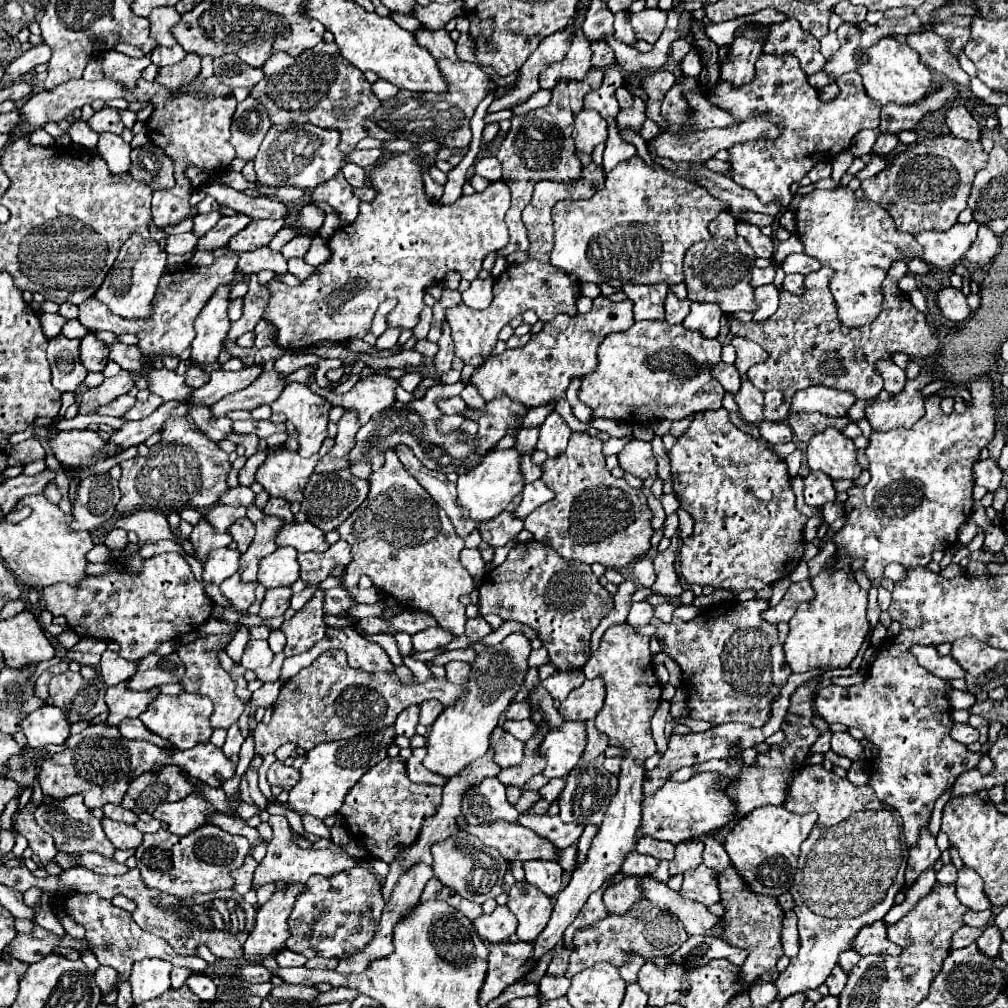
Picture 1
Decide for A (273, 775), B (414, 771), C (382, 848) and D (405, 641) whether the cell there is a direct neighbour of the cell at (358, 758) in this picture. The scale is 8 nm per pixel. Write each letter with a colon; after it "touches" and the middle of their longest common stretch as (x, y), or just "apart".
A: touches (298, 779)
B: apart
C: touches (357, 781)
D: apart

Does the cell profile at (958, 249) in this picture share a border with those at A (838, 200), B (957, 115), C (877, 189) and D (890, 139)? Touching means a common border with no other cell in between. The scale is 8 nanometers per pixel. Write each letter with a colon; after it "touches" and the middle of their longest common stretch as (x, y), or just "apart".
A: touches (920, 246)
B: apart
C: touches (935, 229)
D: apart

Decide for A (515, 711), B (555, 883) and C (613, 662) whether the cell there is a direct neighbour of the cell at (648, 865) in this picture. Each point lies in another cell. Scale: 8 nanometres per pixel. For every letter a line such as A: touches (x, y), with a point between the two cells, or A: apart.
A: apart
B: apart
C: touches (625, 859)

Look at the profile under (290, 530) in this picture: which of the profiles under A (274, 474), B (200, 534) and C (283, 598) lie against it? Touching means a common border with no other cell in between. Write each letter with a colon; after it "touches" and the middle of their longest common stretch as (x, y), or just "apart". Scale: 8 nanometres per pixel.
A: apart
B: apart
C: apart

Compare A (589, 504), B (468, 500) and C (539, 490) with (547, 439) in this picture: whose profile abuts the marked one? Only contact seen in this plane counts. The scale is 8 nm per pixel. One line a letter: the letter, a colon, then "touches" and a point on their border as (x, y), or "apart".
A: touches (564, 450)
B: apart
C: apart

